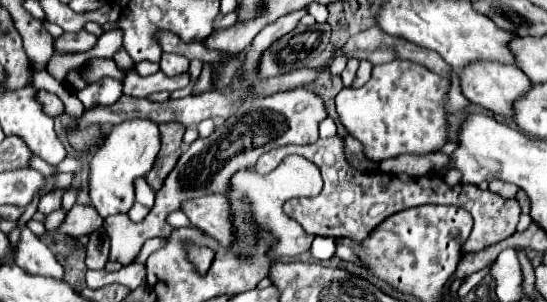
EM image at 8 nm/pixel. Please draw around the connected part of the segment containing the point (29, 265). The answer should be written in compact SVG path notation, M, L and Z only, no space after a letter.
M27 227L21 229L21 239L17 243L17 265L29 275L43 275L57 281L63 281L65 275L49 247Z

